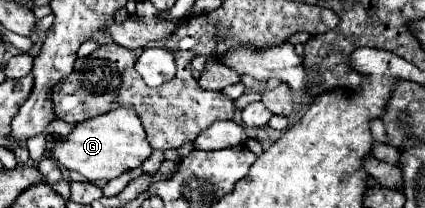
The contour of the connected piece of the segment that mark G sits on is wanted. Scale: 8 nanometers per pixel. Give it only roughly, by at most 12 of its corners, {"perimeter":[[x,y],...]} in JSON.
{"perimeter":[[119,107],[53,141],[51,159],[89,181],[141,167],[153,147]]}

